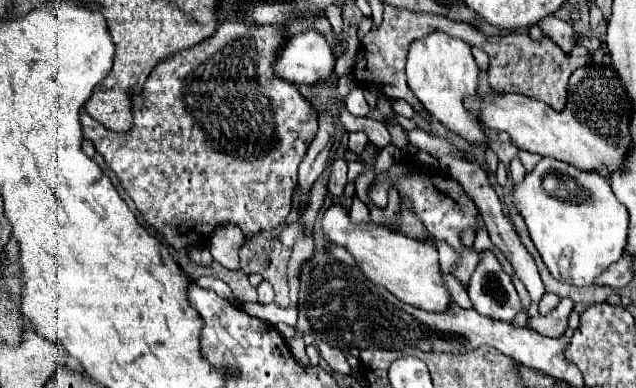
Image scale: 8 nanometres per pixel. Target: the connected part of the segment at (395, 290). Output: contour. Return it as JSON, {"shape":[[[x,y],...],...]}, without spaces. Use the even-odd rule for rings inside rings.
{"shape":[[[331,205],[325,211],[323,231],[329,241],[343,245],[355,257],[357,265],[361,267],[367,279],[371,279],[375,285],[385,287],[397,299],[409,305],[417,305],[419,309],[425,309],[431,313],[443,313],[453,303],[439,269],[439,257],[437,257],[435,245],[409,239],[403,233],[389,231],[377,223],[351,225],[349,213],[341,205]]]}

